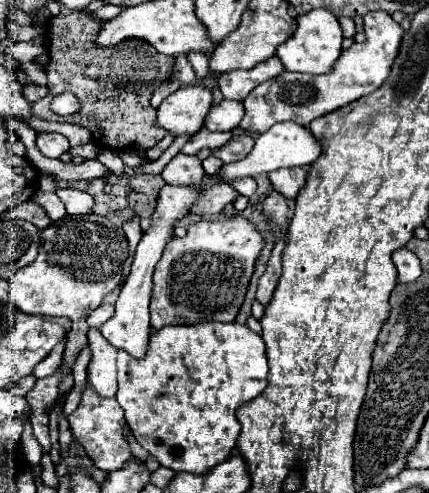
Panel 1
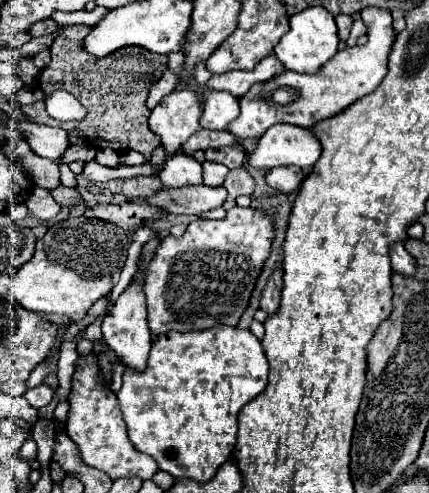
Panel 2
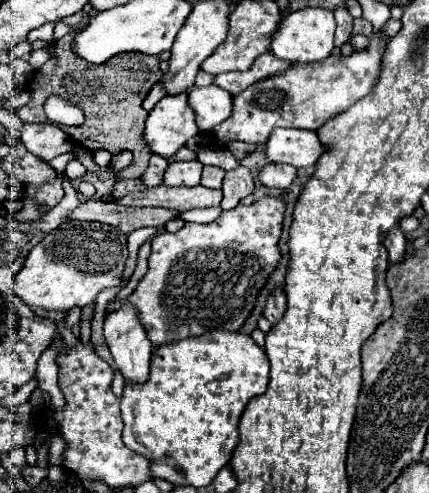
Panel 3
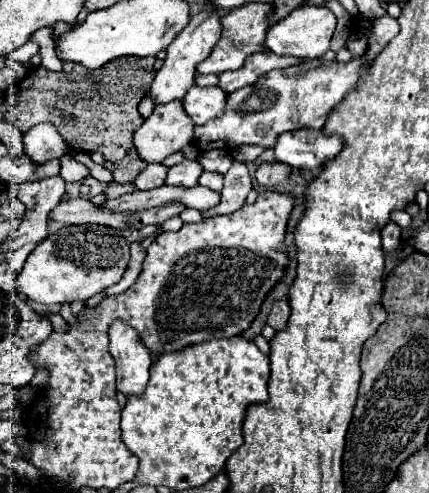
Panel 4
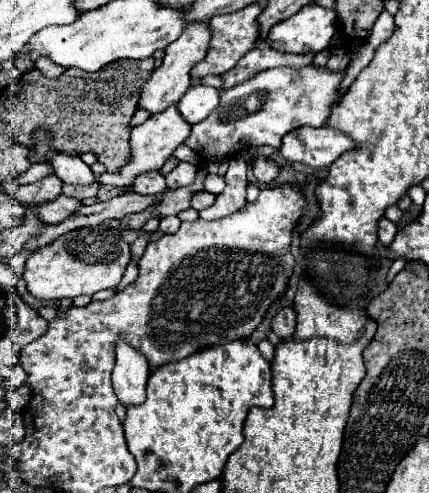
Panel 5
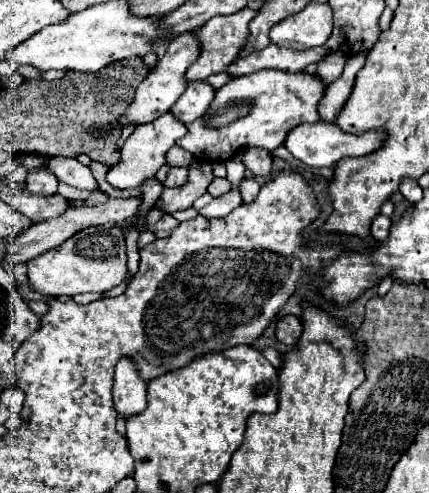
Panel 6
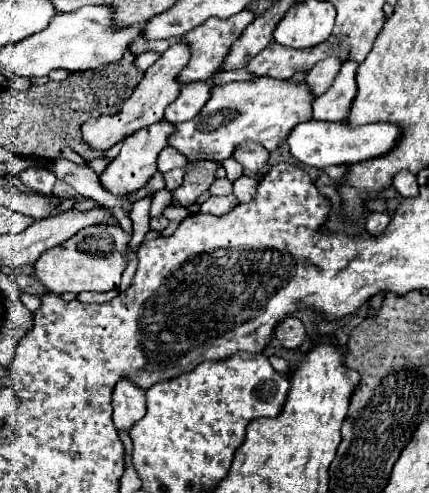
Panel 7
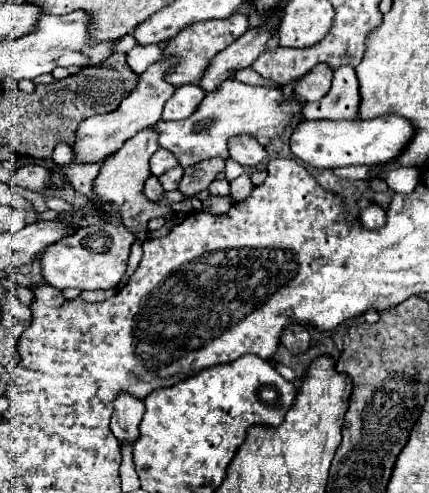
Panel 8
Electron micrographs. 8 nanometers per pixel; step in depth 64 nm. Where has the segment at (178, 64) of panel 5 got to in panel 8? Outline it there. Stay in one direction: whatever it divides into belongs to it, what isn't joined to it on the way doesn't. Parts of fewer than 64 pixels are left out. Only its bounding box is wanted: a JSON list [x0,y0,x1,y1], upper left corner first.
[72,56,178,164]

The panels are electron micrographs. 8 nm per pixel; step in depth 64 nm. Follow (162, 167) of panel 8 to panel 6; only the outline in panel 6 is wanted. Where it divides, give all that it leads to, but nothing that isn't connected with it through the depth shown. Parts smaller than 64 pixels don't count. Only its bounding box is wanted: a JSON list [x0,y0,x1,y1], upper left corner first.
[168,146,196,166]

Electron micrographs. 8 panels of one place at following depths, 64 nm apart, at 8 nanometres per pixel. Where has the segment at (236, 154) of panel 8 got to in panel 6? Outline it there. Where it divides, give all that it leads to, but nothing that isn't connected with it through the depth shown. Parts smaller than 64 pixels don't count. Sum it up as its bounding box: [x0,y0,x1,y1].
[240,148,272,176]

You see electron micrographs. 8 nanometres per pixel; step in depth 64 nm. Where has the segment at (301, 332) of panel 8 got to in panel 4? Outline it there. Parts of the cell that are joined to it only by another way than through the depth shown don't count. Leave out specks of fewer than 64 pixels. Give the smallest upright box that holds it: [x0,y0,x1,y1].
[268,300,290,330]

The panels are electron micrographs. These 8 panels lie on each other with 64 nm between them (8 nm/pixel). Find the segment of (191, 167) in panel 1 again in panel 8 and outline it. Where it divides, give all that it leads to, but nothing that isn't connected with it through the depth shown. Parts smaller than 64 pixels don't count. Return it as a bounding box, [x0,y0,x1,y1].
[160,166,184,190]

